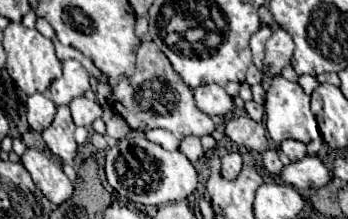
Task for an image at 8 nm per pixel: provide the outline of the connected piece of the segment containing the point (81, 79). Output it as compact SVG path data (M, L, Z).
M66 60L64 62L64 72L60 78L56 78L50 84L50 100L54 104L70 104L72 98L82 96L90 88L90 76L84 70L84 66L76 60Z

